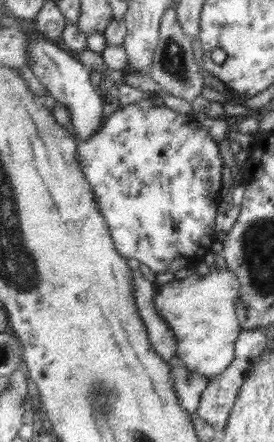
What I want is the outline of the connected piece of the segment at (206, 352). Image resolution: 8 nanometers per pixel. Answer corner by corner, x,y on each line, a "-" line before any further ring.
210,269
206,275
196,273
153,286
152,305
157,315
168,325
175,338
176,357
189,372
205,377
221,374
234,358
234,341
241,331
235,304
240,283
232,271

